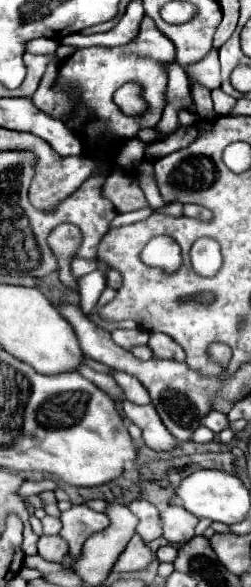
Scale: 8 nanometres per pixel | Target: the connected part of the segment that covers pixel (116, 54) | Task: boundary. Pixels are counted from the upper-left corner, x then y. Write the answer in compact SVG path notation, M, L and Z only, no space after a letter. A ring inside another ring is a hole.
M149 16L143 18L139 36L127 46L79 48L73 56L65 58L59 68L59 84L63 88L71 86L79 92L79 100L73 112L69 112L69 120L65 120L65 126L73 128L85 138L87 150L93 158L103 160L105 166L111 166L111 156L113 152L117 152L119 144L137 136L139 130L153 128L159 122L161 112L167 104L167 72L163 66L171 62L175 62L175 46L157 30L155 22ZM125 82L137 82L141 86L143 100L147 104L143 114L127 116L113 102L115 90L121 88Z

